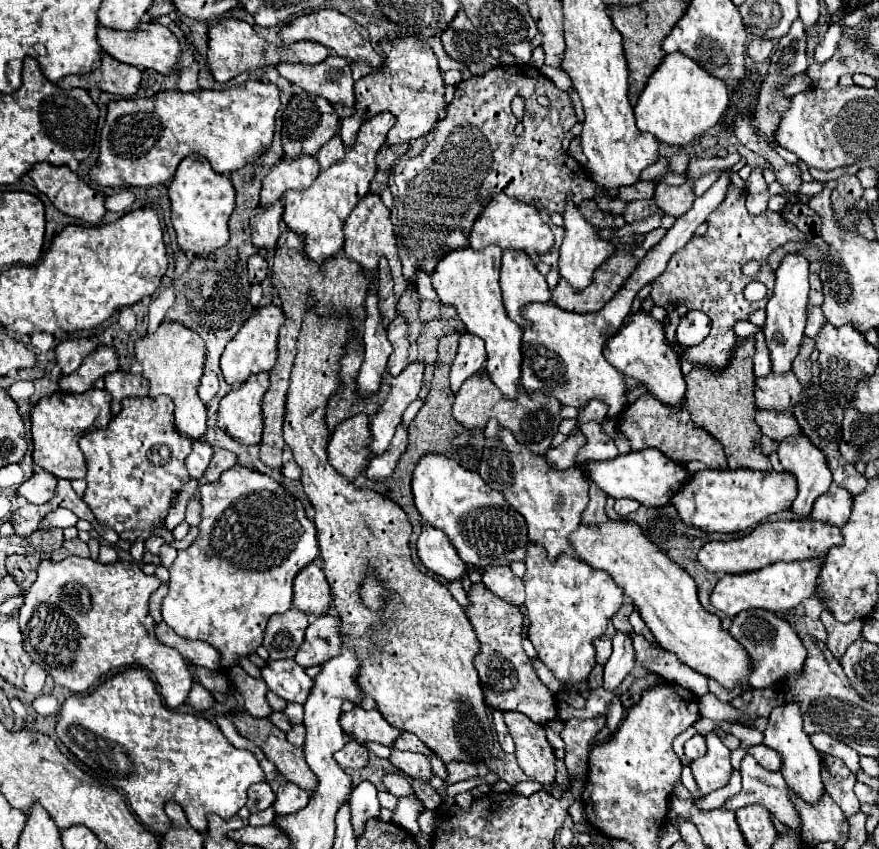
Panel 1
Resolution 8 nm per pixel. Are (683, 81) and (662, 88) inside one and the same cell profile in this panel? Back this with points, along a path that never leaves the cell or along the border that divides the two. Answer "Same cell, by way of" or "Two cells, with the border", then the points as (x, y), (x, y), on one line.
Same cell, by way of (673, 84)

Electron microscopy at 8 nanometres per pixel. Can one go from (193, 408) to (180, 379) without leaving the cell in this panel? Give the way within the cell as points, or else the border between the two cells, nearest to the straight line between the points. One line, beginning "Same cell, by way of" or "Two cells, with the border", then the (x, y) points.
Same cell, by way of (189, 391)

